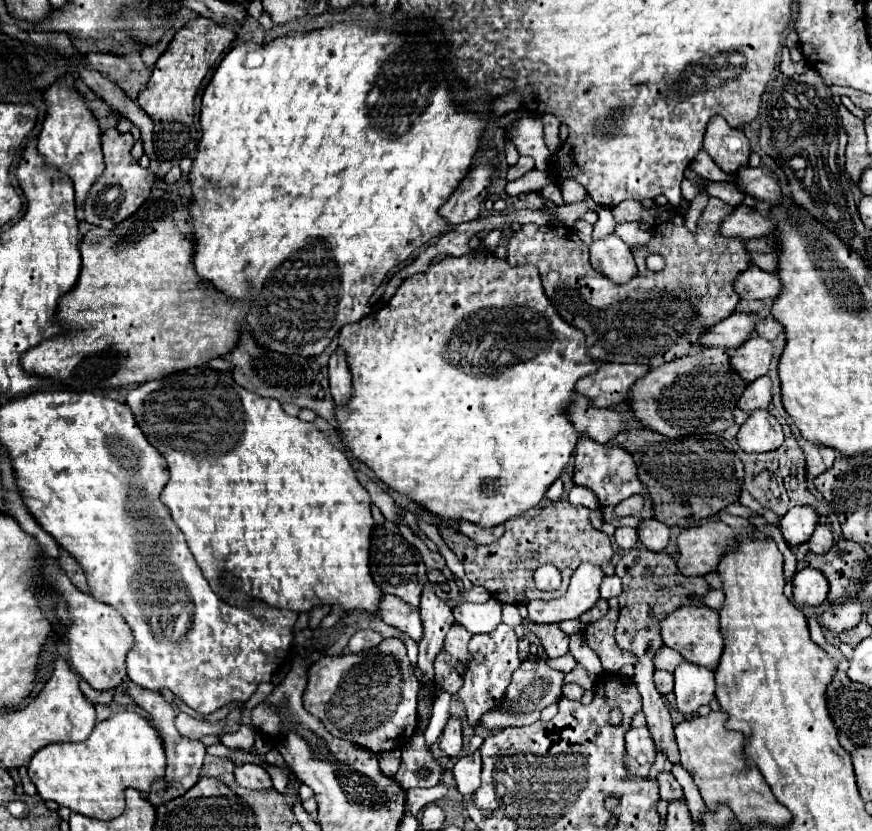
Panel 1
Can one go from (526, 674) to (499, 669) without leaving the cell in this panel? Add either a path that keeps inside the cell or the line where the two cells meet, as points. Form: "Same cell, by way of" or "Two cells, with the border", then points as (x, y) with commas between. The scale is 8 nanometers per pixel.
Two cells, with the border (479, 725), (481, 717), (501, 703), (507, 687), (510, 685), (512, 674), (522, 665), (523, 659)

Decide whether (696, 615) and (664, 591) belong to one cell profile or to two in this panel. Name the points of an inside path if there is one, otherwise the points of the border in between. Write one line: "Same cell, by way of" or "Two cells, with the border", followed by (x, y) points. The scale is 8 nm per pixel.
Two cells, with the border (665, 645), (661, 637), (660, 622), (668, 614), (670, 614), (670, 612), (675, 612), (676, 608), (681, 608), (682, 606), (687, 605), (704, 605)

